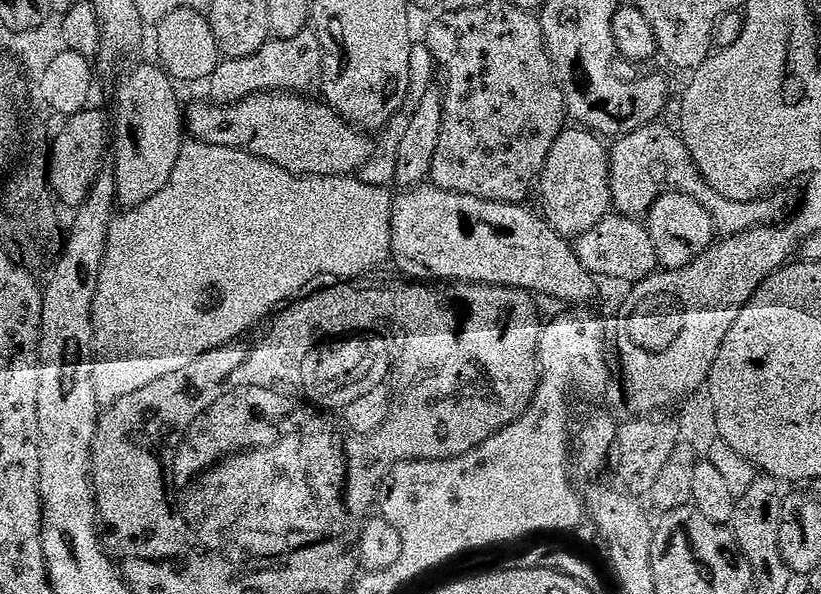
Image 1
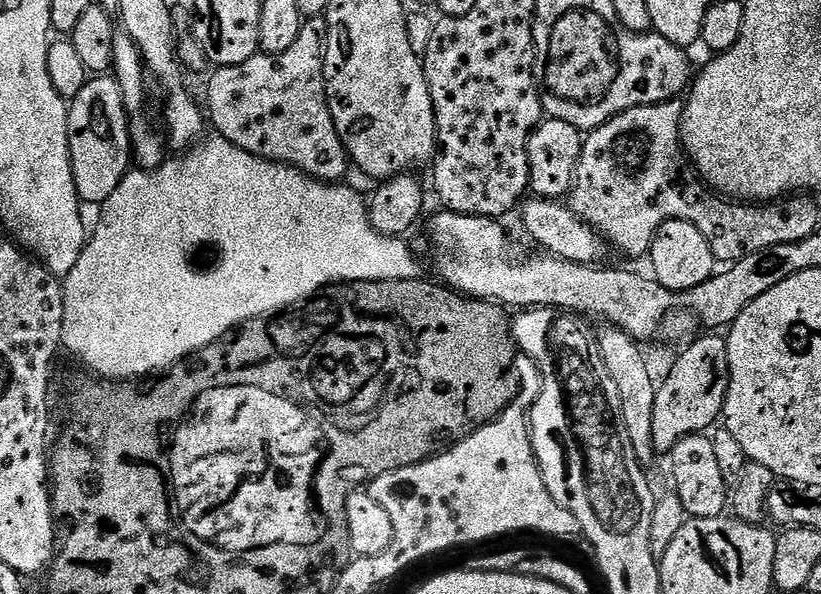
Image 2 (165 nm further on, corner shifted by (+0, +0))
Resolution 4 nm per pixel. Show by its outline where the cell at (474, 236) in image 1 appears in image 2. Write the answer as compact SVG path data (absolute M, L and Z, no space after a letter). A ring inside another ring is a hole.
M611 326L601 327L598 339L602 362L606 362L606 370L610 370L610 379L618 390L618 398L622 406L622 422L626 422L626 434L630 434L630 442L634 446L634 454L641 464L651 465L652 459L658 456L655 446L652 445L654 434L654 398L658 387L657 377L652 377L652 368L644 357L641 345L630 334L621 328Z

